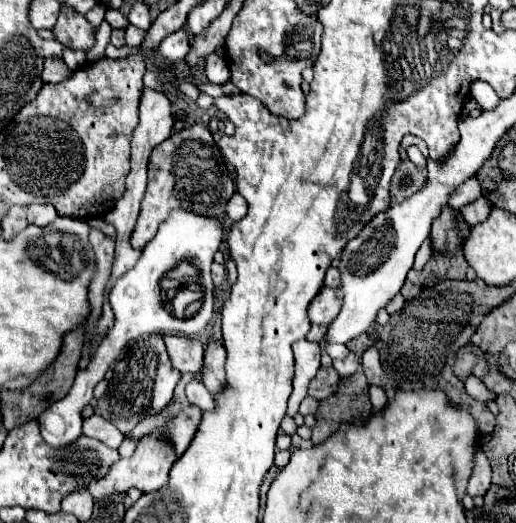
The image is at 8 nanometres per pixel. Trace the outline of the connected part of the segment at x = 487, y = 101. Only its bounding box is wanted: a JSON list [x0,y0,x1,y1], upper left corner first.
[471,80,499,110]

